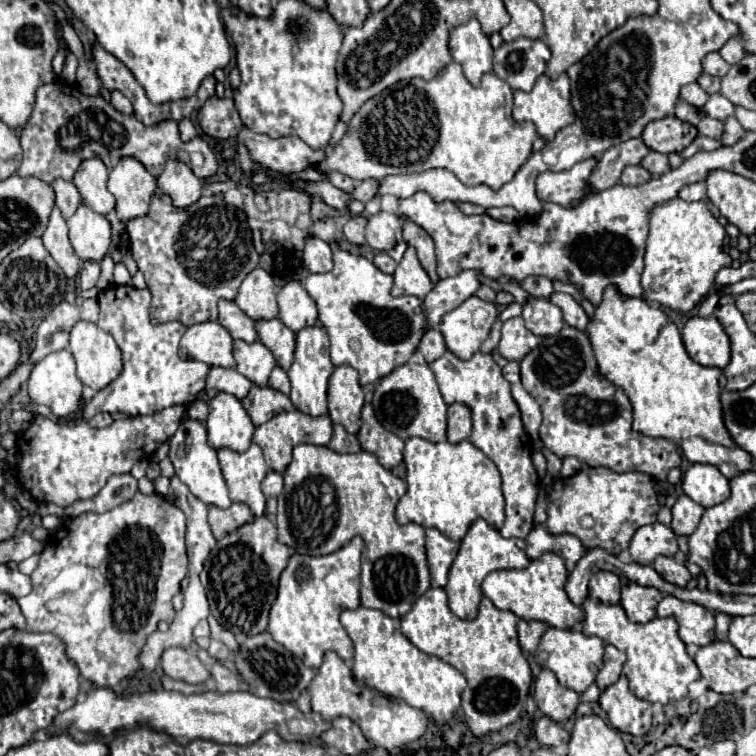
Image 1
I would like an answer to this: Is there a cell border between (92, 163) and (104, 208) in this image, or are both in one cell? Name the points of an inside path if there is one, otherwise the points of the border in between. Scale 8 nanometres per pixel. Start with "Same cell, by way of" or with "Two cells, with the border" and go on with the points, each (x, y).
Same cell, by way of (90, 186)

